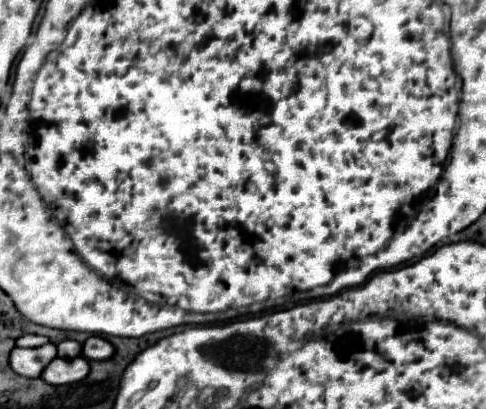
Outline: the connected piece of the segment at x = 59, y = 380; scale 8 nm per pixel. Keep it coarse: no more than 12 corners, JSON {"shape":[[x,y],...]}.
{"shape":[[82,356],[54,358],[42,372],[48,384],[74,384],[90,372]]}

